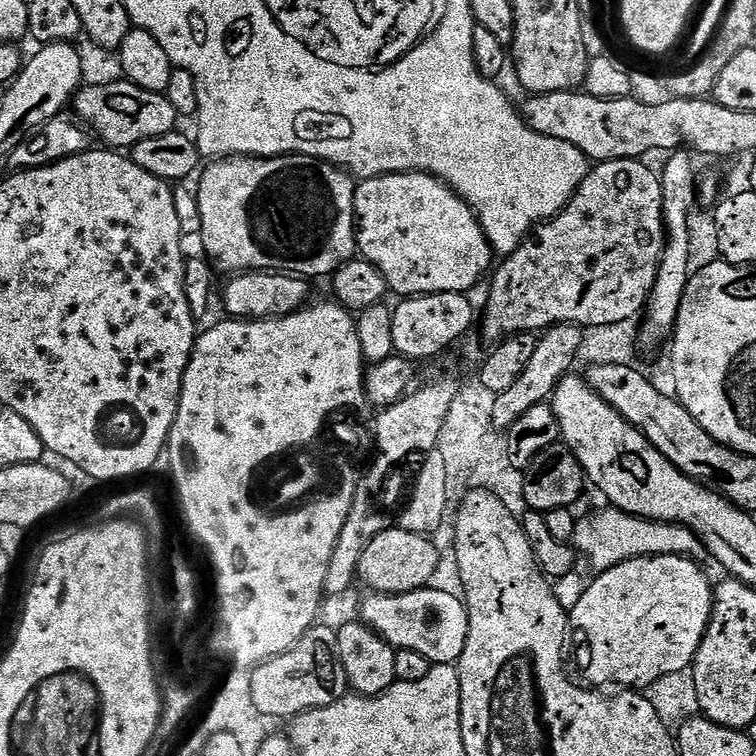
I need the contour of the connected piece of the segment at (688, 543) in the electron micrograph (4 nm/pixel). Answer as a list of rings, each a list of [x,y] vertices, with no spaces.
[[[604,506],[601,512],[593,516],[580,516],[570,541],[577,553],[599,574],[618,566],[647,556],[685,556],[687,560],[704,562],[709,559],[707,546],[690,529],[680,523],[647,520],[644,517],[631,516],[611,506]]]

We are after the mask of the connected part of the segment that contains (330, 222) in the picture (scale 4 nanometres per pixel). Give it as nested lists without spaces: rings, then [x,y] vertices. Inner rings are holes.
[[[299,154],[230,156],[209,164],[208,169],[203,169],[204,177],[195,194],[202,210],[202,252],[221,273],[286,272],[305,278],[328,278],[357,255],[356,184],[345,169]]]

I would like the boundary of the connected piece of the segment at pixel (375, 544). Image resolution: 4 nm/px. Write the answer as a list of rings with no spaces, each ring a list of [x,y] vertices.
[[[390,526],[385,532],[369,540],[362,554],[358,576],[372,587],[369,589],[373,593],[393,596],[429,587],[430,578],[438,567],[438,560],[438,550],[427,535]]]

